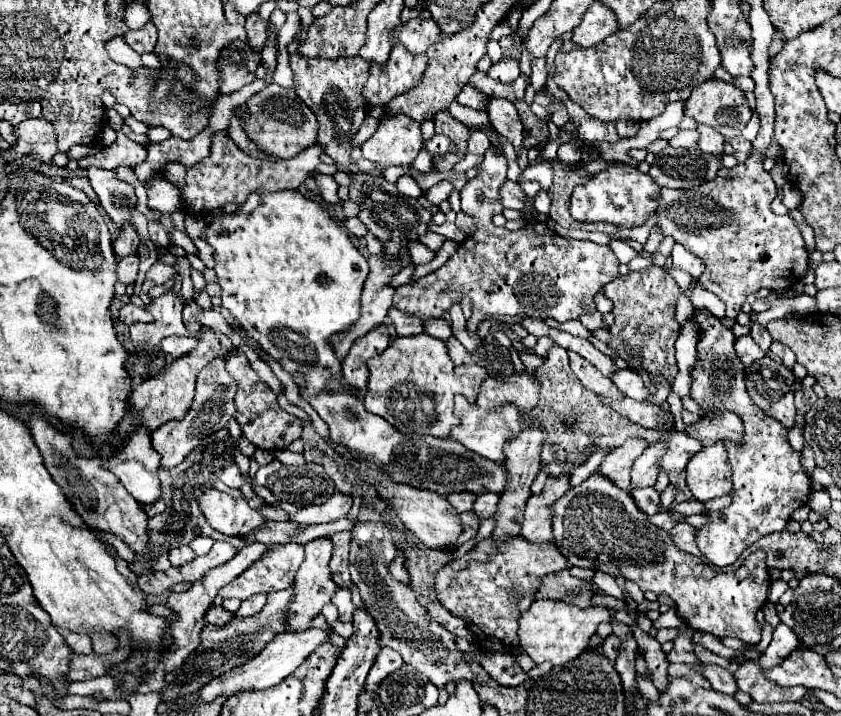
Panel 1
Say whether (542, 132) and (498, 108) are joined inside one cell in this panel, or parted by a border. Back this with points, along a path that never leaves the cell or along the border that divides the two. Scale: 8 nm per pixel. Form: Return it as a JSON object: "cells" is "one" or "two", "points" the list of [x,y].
{"cells":"two","points":[[513,102],[514,107],[516,107],[516,109],[518,110],[520,119],[522,120],[523,132]]}

